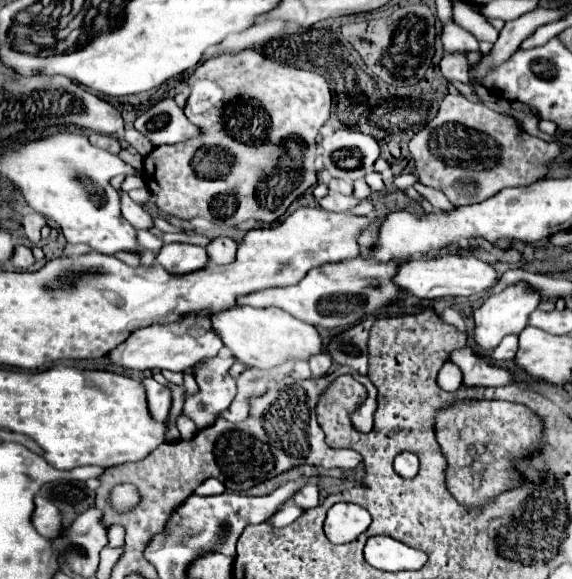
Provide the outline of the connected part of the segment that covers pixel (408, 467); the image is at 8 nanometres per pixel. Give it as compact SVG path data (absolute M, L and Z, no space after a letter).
M400 453L400 461L394 461L394 469L402 477L412 477L418 473L418 457L414 453Z

